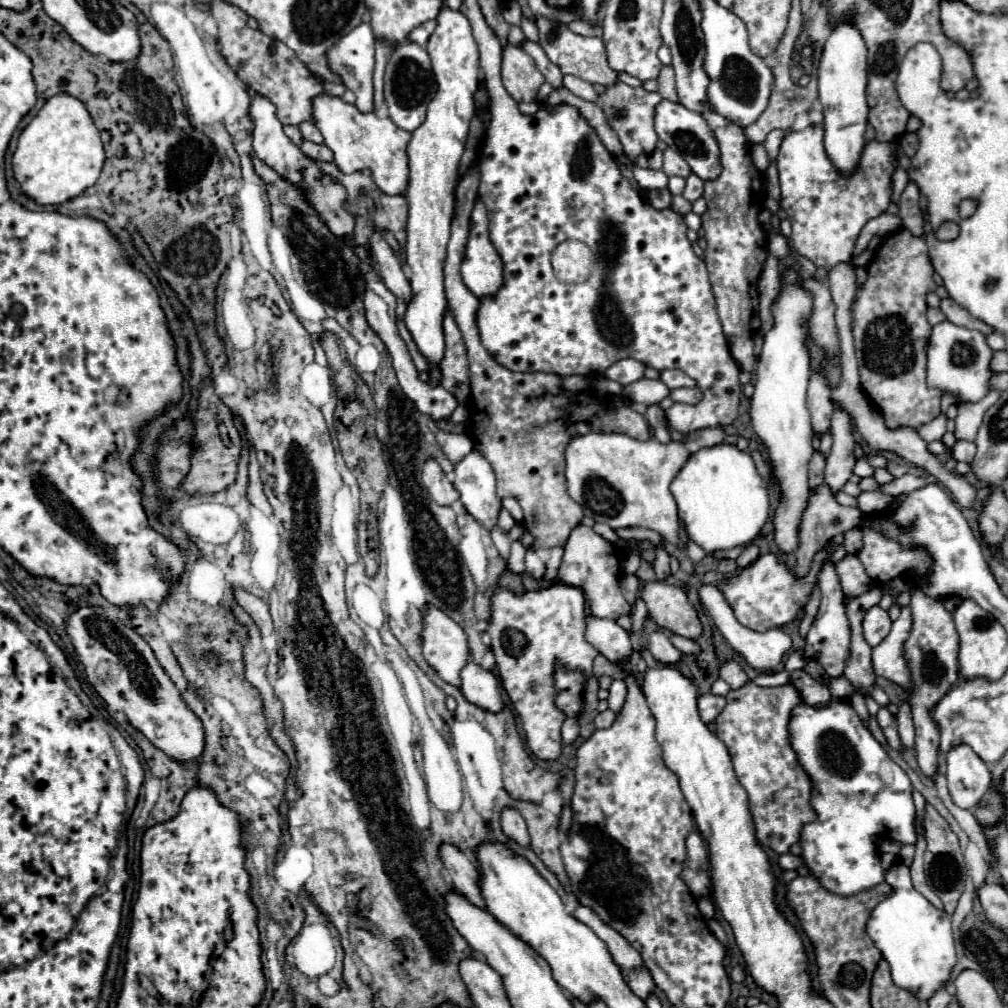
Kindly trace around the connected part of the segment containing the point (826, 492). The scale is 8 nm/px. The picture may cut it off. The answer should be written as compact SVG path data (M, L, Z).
M823 482L817 488L811 488L809 498L807 498L807 508L803 512L803 520L801 520L801 530L799 530L799 548L797 548L797 570L795 574L805 574L805 570L809 570L809 564L815 556L817 550L825 548L825 542L837 534L843 534L849 528L855 528L861 524L861 510L859 508L851 508L851 506L841 506L831 488Z

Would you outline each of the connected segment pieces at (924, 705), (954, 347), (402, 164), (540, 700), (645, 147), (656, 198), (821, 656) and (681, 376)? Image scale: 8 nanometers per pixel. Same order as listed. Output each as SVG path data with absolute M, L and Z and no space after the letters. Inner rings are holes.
M919 586L911 588L911 604L913 612L913 630L905 644L905 656L909 658L909 668L913 670L913 682L917 682L917 694L905 694L909 704L913 706L913 722L915 722L915 750L917 762L925 776L937 774L937 760L939 760L939 730L937 724L931 720L929 710L949 692L949 688L957 682L959 664L959 636L953 624L953 614L943 608L939 600L929 598Z
M941 322L933 326L929 346L927 346L927 382L933 388L941 388L943 392L951 392L959 396L959 402L977 402L989 392L989 378L993 372L989 370L989 358L993 350L987 346L985 336L977 330L961 328L951 322Z
M321 92L311 102L313 122L323 134L323 144L335 154L335 164L341 172L371 170L375 184L385 194L403 194L407 190L409 166L407 166L407 142L411 134L393 124L391 118L379 118L373 112L361 114L353 104L343 102L339 96Z
M553 584L523 594L497 588L491 596L487 634L491 636L491 650L497 660L503 688L521 716L527 746L537 758L555 760L561 754L561 724L565 716L553 706L553 662L557 660L571 670L581 670L587 678L593 668L593 658L599 654L585 640L583 592L567 584ZM517 634L523 642L517 642Z
M617 82L617 86L609 86L607 92L599 96L599 108L605 112L609 126L613 126L613 130L617 132L623 150L631 162L635 162L639 154L649 156L655 150L657 134L653 128L653 106L657 106L659 100L661 96L657 92L647 92L645 88L631 88L623 82Z
M651 190L651 192L647 192L647 200L653 208L669 208L671 192L669 190Z
M831 558L823 560L817 578L819 578L819 590L821 590L821 606L819 606L819 612L817 612L817 616L811 624L811 630L805 638L807 640L805 658L807 660L817 660L823 666L823 670L827 672L827 676L837 678L837 676L843 674L843 668L845 668L845 658L849 654L851 630L849 630L845 606L843 606L843 590L841 590L839 576L835 572L835 564L833 564Z
M663 370L661 372L661 380L669 386L669 388L681 388L681 386L695 386L693 378L689 378L685 372L681 370Z

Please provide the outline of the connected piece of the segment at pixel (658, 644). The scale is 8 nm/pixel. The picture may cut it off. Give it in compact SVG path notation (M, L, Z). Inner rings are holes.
M655 630L649 634L647 638L647 650L651 652L651 656L657 660L657 662L663 662L663 664L677 664L681 660L681 652L669 642L667 634L661 632L661 630Z

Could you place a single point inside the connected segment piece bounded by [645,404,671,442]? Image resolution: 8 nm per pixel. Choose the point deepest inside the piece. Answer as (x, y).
(655, 416)

